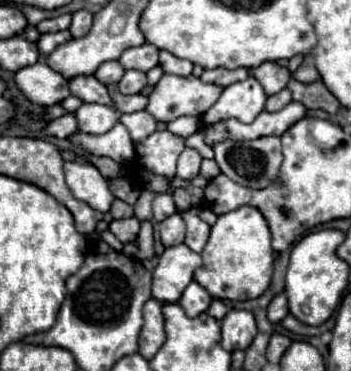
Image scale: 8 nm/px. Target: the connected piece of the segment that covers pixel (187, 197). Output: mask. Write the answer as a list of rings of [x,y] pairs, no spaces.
[[[175,189],[173,199],[175,199],[175,205],[179,211],[187,211],[191,207],[191,193],[187,189]]]

